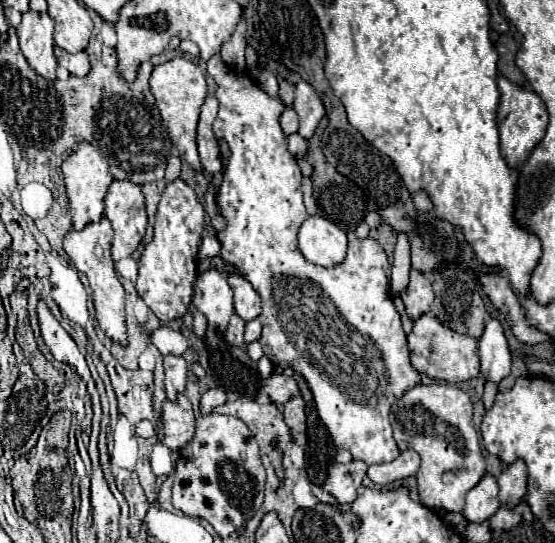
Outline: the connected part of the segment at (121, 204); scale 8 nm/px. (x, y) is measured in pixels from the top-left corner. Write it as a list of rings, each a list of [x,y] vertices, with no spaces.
[[[115,179],[105,197],[105,215],[115,231],[111,243],[113,261],[129,257],[141,243],[147,227],[141,187],[127,179]]]

